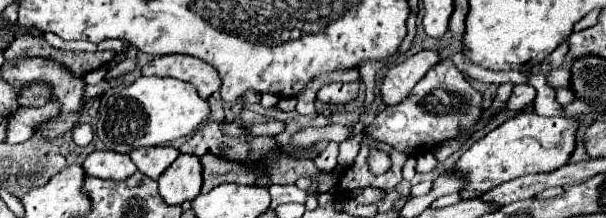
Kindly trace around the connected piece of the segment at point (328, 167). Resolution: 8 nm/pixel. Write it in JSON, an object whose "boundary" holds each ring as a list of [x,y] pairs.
{"boundary":[[[330,142],[325,146],[325,150],[313,160],[313,164],[319,168],[321,174],[329,174],[337,165],[337,157],[339,154],[339,145],[335,142]]]}

